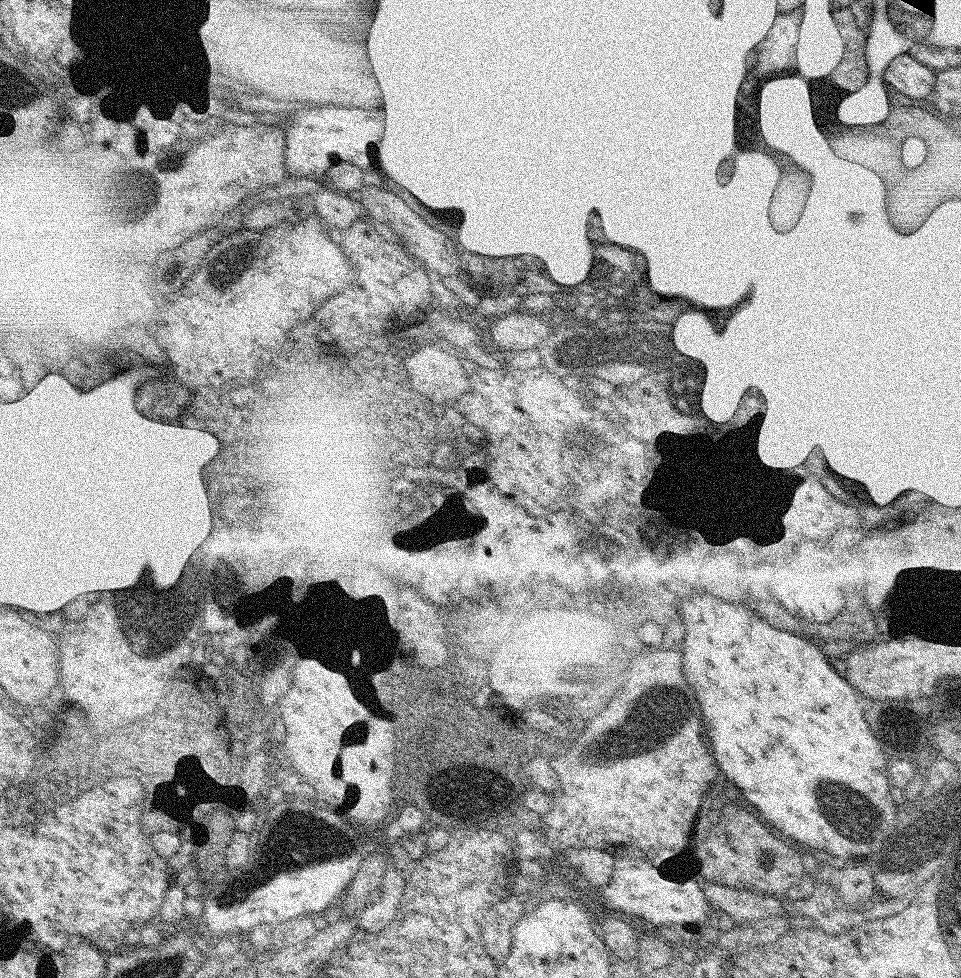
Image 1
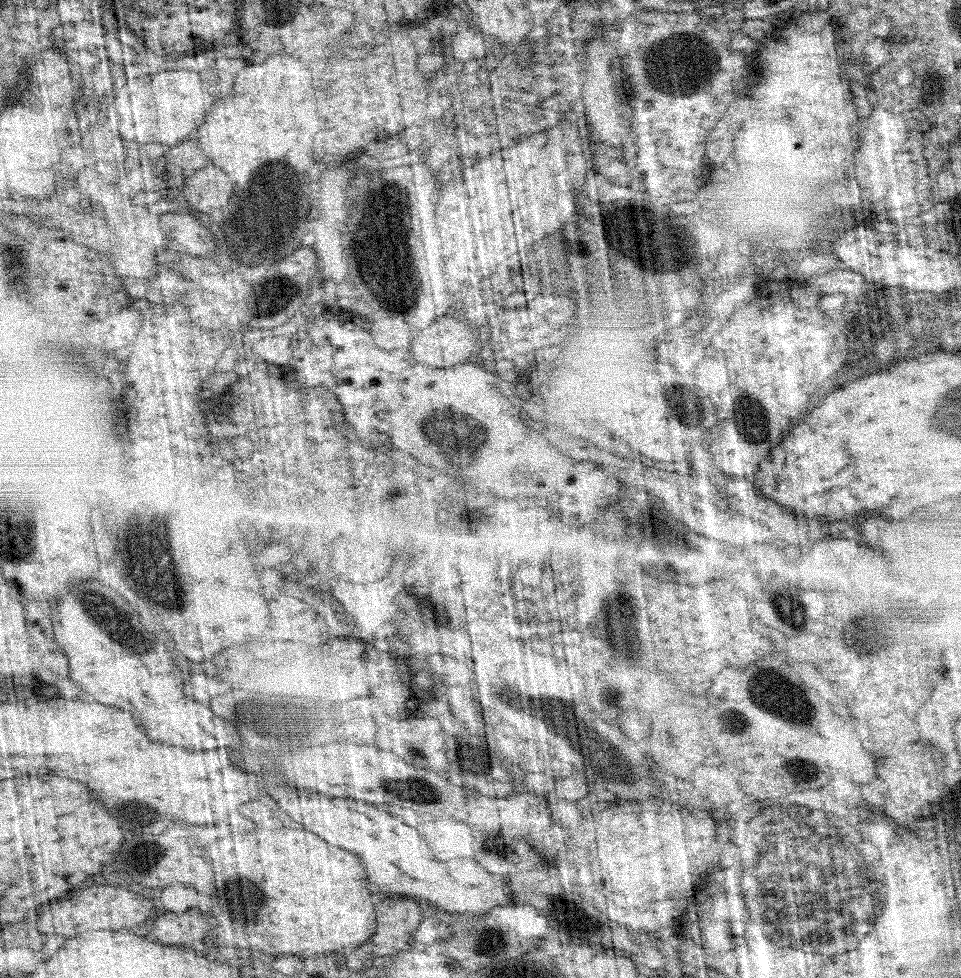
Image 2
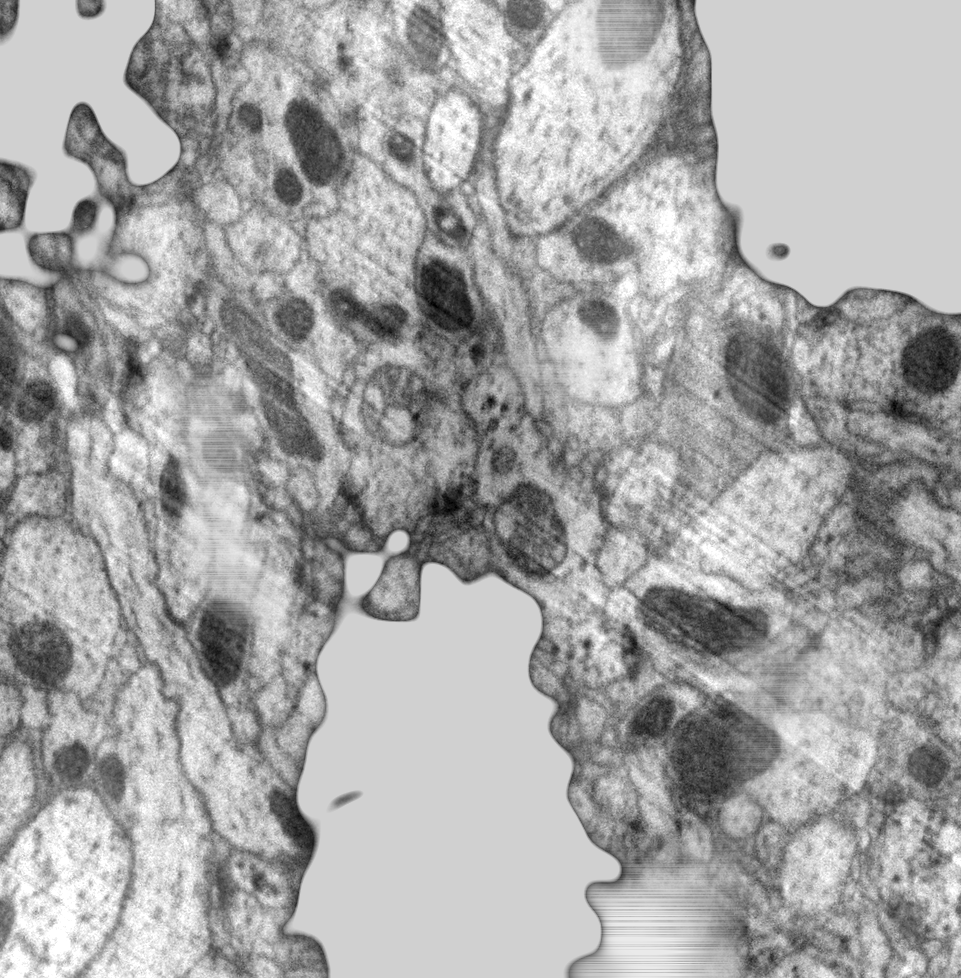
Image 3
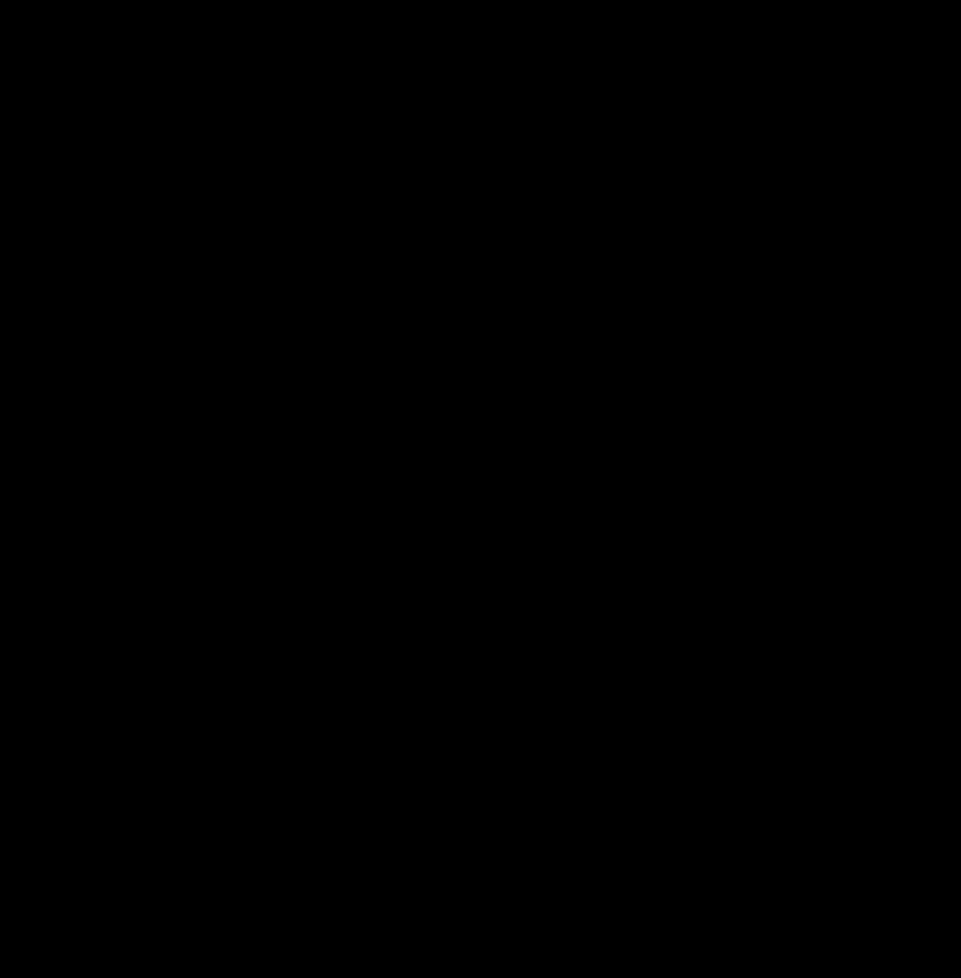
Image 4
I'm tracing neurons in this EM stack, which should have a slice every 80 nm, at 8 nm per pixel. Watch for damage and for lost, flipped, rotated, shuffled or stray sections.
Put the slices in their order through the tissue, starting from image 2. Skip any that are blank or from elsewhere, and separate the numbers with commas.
2, 3, 1

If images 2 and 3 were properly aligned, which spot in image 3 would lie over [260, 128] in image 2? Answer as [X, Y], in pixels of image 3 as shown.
[805, 769]

